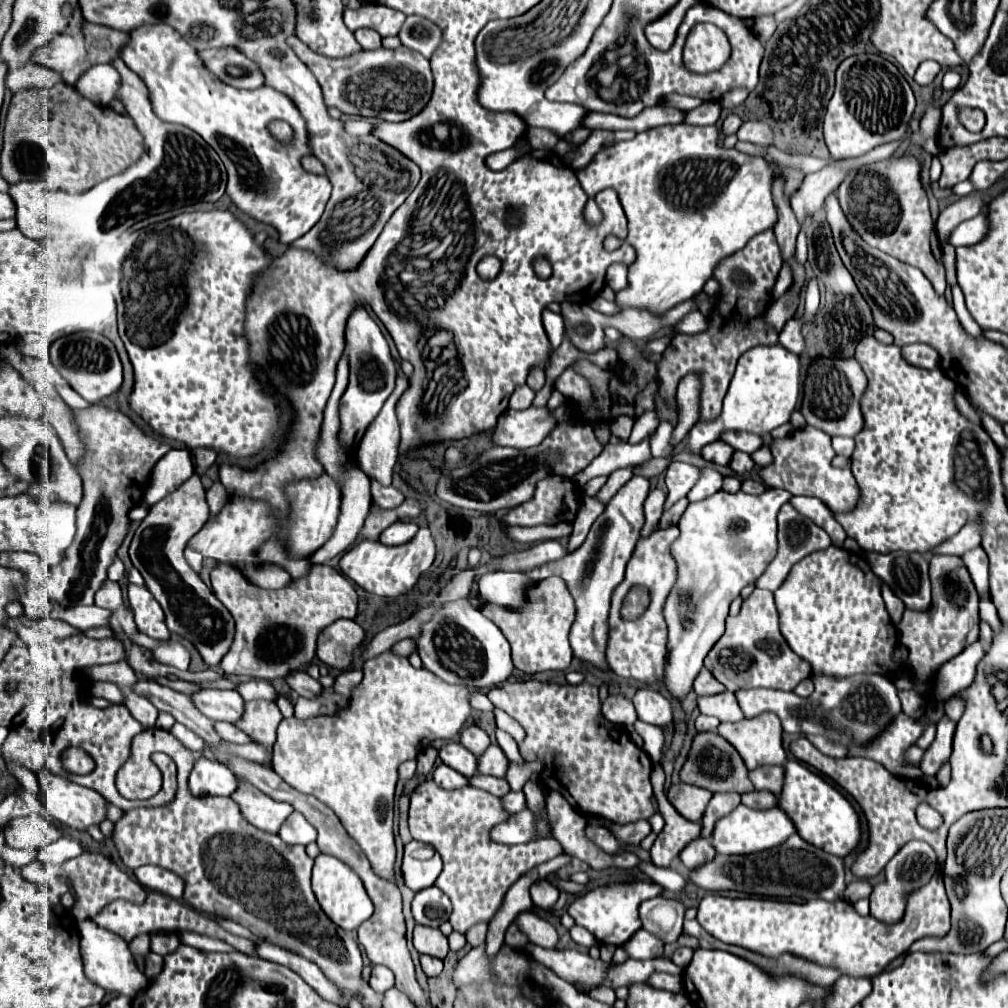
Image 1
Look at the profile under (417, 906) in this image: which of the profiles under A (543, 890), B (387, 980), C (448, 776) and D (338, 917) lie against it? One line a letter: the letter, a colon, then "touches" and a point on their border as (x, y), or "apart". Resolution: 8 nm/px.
A: apart
B: apart
C: apart
D: apart

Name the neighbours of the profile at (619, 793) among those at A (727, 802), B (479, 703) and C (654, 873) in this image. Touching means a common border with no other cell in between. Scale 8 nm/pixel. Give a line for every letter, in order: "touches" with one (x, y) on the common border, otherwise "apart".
A: apart
B: touches (489, 699)
C: apart

